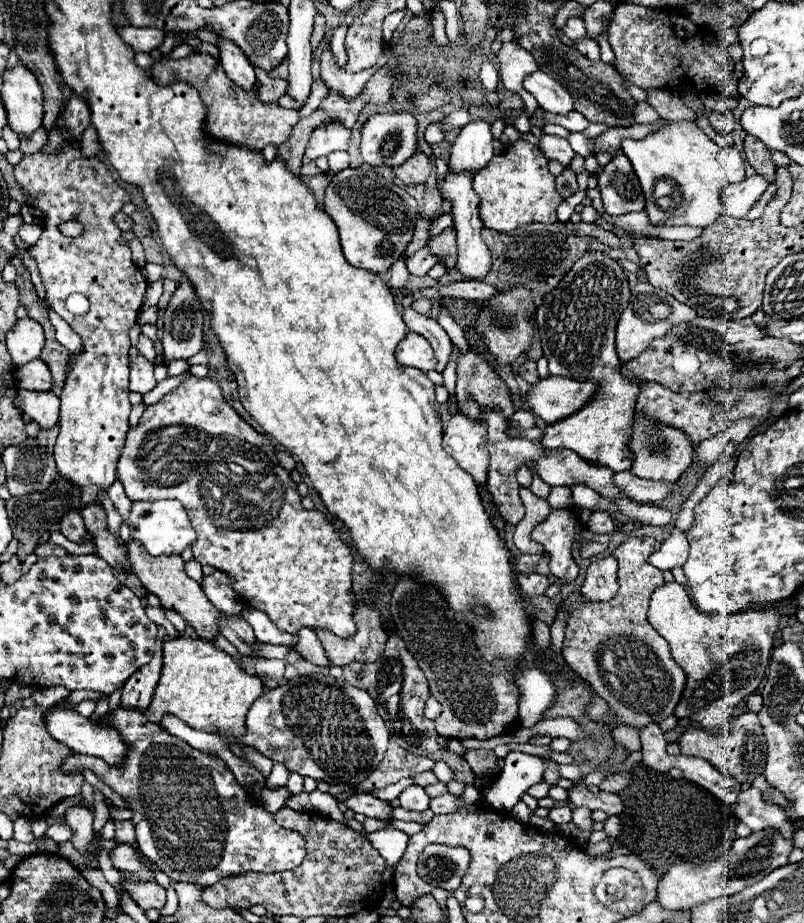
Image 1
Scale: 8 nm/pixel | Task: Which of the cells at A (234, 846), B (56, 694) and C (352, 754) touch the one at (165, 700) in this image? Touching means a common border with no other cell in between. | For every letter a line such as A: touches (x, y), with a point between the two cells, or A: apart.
A: touches (148, 719)
B: apart
C: touches (246, 714)

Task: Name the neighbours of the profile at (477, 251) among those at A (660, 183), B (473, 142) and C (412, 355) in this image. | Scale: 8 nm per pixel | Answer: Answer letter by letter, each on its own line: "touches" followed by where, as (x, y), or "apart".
A: apart
B: touches (462, 172)
C: apart

